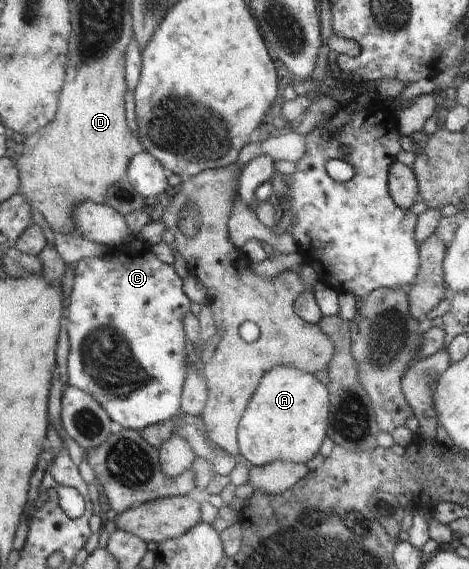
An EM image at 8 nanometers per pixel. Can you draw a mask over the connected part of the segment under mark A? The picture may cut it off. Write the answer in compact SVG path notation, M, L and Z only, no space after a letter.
M288 364L275 366L276 369L268 370L268 377L264 377L264 381L259 381L260 393L256 393L256 401L252 401L252 405L247 405L248 413L243 413L244 425L238 427L239 453L254 466L263 466L276 460L306 464L318 453L326 437L330 413L329 391L314 374L306 370Z

